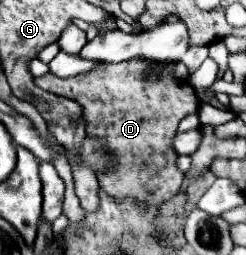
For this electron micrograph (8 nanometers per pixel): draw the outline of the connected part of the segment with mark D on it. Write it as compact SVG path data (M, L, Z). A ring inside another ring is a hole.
M107 64L107 66L91 70L85 76L75 76L67 80L47 74L41 78L35 78L35 84L39 84L39 88L43 90L49 90L49 92L55 92L59 96L67 96L79 102L83 108L83 116L87 120L87 132L93 136L105 136L109 148L117 152L121 168L111 176L99 176L99 186L115 198L139 198L149 206L157 206L177 196L185 180L185 174L177 168L179 154L173 150L173 140L177 134L179 120L191 112L197 112L199 98L191 94L191 86L185 80L175 80L169 74L165 74L163 80L155 84L143 82L143 74L149 68L151 64Z

